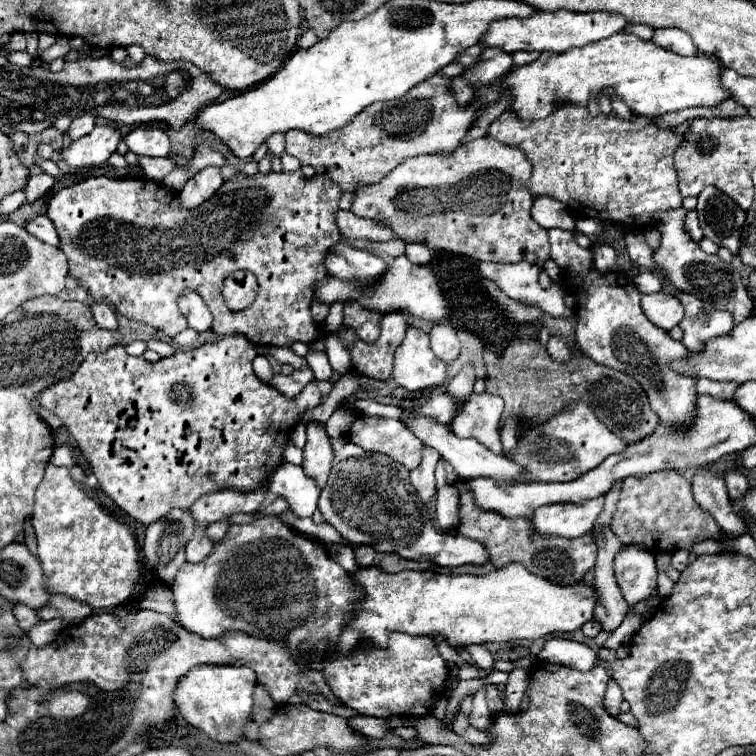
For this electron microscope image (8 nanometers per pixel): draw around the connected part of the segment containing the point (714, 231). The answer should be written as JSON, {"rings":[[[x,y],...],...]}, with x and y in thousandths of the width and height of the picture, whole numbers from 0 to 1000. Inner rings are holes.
{"rings":[[[934,247],[923,261],[923,287],[931,313],[952,327],[960,327],[968,337],[979,335],[979,300],[987,282],[960,255],[947,247]]]}

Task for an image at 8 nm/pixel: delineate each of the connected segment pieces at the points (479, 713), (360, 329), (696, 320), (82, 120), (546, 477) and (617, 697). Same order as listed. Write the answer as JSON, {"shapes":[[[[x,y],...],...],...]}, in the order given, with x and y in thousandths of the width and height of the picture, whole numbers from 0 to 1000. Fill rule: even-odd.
{"shapes":[[[[635,911],[630,919],[627,919],[627,935],[624,935],[624,943],[619,946],[619,954],[624,962],[630,964],[640,964],[651,951],[651,943],[643,933],[643,922],[640,922],[640,911]]],[[[463,396],[455,401],[455,425],[452,427],[458,433],[466,433],[479,451],[484,454],[497,451],[497,446],[503,443],[503,425],[505,425],[503,414],[487,411],[474,398]]],[[[894,388],[894,390],[897,396],[902,396],[902,403],[907,409],[899,435],[905,438],[902,454],[907,456],[910,464],[931,464],[937,448],[947,443],[963,443],[963,438],[971,435],[974,427],[963,411],[944,409],[910,388]]],[[[106,152],[95,157],[95,165],[90,171],[90,179],[95,184],[106,184],[111,179],[116,179],[124,171],[124,155],[122,152]]],[[[759,533],[728,557],[698,567],[693,578],[688,578],[685,594],[675,602],[675,607],[693,612],[704,636],[759,636],[775,623],[791,618],[804,602],[828,597],[828,591],[831,586],[791,557],[775,533]]],[[[807,898],[804,901],[804,911],[802,911],[802,925],[799,925],[799,935],[807,946],[817,946],[820,943],[820,930],[823,930],[823,914],[820,914],[820,906]]]]}

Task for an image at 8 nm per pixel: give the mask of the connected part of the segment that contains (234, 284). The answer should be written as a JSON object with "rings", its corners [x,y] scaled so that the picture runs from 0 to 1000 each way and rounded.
{"rings":[[[312,358],[294,377],[294,393],[307,411],[320,411],[336,401],[341,390],[339,366],[328,358]]]}

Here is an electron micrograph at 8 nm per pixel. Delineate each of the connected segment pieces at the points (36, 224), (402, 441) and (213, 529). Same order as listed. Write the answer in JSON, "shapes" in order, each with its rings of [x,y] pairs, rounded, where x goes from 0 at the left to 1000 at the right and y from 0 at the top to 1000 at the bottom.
{"shapes":[[[[50,284],[48,290],[37,292],[37,295],[34,295],[34,306],[42,308],[45,313],[56,316],[56,319],[63,321],[63,324],[79,327],[79,313],[77,313],[77,308],[74,308],[71,295],[63,290],[63,284]]],[[[476,552],[476,554],[471,554],[460,570],[460,583],[476,589],[481,597],[511,599],[521,610],[532,612],[537,620],[548,620],[556,615],[556,594],[561,589],[534,560],[513,557],[505,552]]],[[[292,689],[276,694],[272,702],[275,709],[283,717],[288,717],[296,712],[296,708],[299,708],[303,696],[304,692],[302,692],[300,689]]]]}

